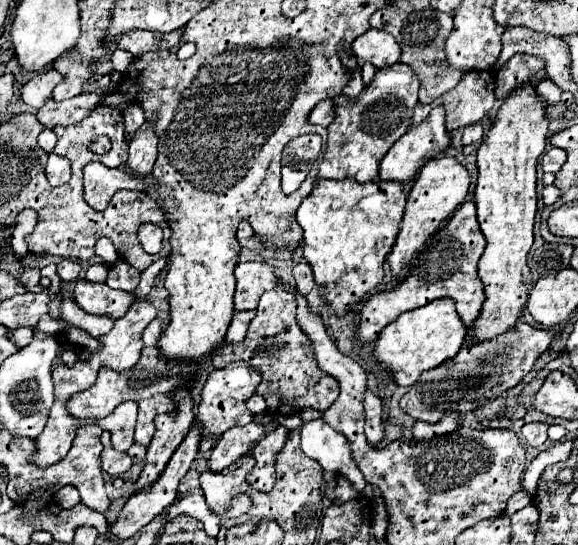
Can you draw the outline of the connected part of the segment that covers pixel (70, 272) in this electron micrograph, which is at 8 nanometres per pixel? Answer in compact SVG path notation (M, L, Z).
M61 259L57 263L57 275L61 277L61 281L73 281L73 279L77 279L79 271L81 271L81 267L73 259Z

